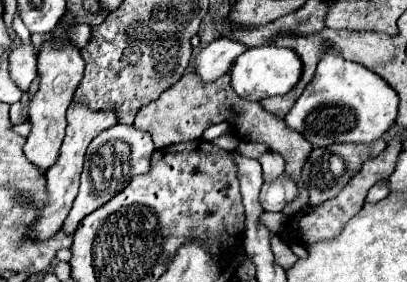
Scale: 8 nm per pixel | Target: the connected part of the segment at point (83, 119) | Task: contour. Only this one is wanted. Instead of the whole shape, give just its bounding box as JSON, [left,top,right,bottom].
[27,103,117,241]

